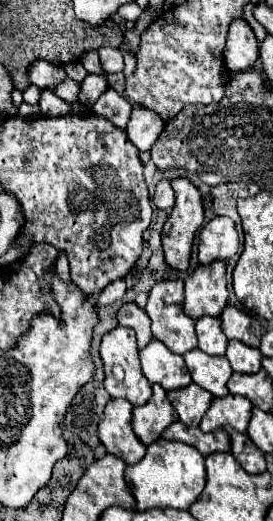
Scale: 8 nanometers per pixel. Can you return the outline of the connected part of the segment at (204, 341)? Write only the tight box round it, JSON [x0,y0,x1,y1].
[195,316,227,356]

